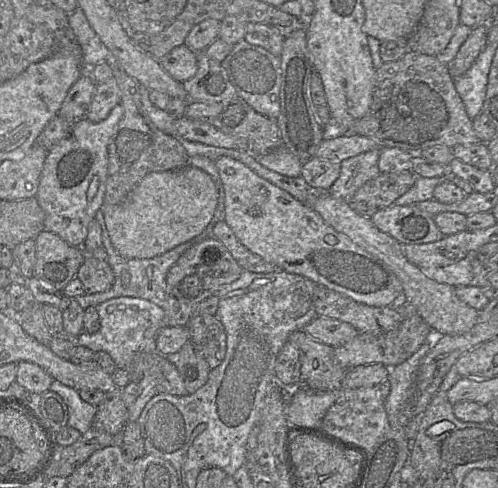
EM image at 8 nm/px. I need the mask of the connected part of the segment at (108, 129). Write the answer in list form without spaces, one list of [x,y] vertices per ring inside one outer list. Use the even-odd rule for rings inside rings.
[[[119,103],[108,117],[93,123],[86,117],[72,126],[71,132],[55,144],[44,161],[36,199],[44,212],[44,230],[58,235],[74,247],[82,247],[88,226],[102,207],[108,169],[108,144],[124,115]]]

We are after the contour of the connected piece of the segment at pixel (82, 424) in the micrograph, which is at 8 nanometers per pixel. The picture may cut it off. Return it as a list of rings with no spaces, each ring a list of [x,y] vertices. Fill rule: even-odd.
[[[54,380],[51,383],[50,391],[57,393],[67,405],[67,426],[78,430],[81,434],[86,433],[92,428],[97,406],[83,401],[79,396],[78,391],[57,380]]]

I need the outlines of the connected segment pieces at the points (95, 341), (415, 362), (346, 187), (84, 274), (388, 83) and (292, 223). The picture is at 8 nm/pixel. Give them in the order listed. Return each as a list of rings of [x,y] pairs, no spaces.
[[[132,297],[109,299],[96,306],[100,328],[95,333],[83,331],[76,339],[75,345],[82,345],[91,351],[104,351],[113,359],[117,368],[125,369],[138,353],[155,352],[156,337],[165,326],[165,311],[154,303]]]
[[[433,340],[424,342],[406,361],[389,369],[390,392],[384,408],[390,427],[398,426],[399,413],[412,396],[414,373],[422,358],[429,352]]]
[[[375,148],[340,162],[339,177],[328,193],[336,198],[350,201],[362,185],[380,174],[378,167],[380,153],[381,149]]]
[[[86,256],[76,277],[81,281],[85,294],[95,294],[109,290],[114,283],[113,271],[105,260]]]
[[[411,50],[399,60],[384,62],[376,69],[370,109],[363,117],[348,126],[348,134],[366,136],[375,140],[380,147],[399,148],[413,154],[419,154],[426,148],[438,145],[453,148],[460,144],[481,142],[455,88],[448,65],[441,63],[437,56]]]
[[[222,156],[214,163],[224,195],[223,221],[253,254],[277,269],[306,277],[368,306],[393,306],[402,299],[402,285],[394,271],[337,232],[309,205],[261,178],[238,160]]]

